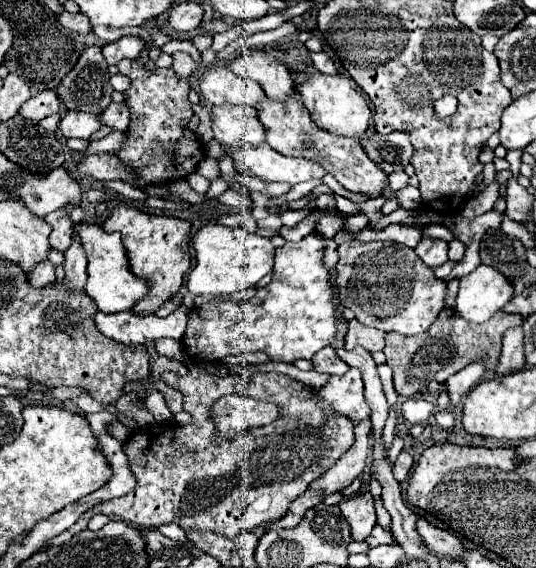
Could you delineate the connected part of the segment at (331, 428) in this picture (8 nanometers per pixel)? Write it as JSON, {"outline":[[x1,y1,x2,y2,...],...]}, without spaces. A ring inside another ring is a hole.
{"outline":[[195,363,189,367,189,373,185,377,177,377,175,373,161,373,161,381,183,395,183,411,189,413,193,419,183,427,167,427,165,423,157,423,133,431,129,439,123,443,123,451,129,459,131,473,137,479,135,489,123,497,103,501,93,509,85,511,73,527,53,537,47,545,65,543,79,531,85,531,89,519,97,513,103,513,107,517,115,515,121,521,129,521,143,529,157,529,163,523,177,523,185,531,213,531,217,535,233,539,243,531,253,531,273,519,281,519,289,503,297,499,313,479,321,477,329,467,333,467,333,463,353,445,353,421,345,419,343,415,333,415,333,411,323,411,317,399,313,397,311,389,287,375,281,373,235,375,233,373,227,377,217,377,207,373,199,363],[229,393,249,395,253,399,277,403,281,407,281,417,267,427,257,427,249,431,249,435,239,437,233,443,225,443,225,439,217,439,217,435,213,435,213,421,209,419,209,407,211,403,215,403,215,399]]}

